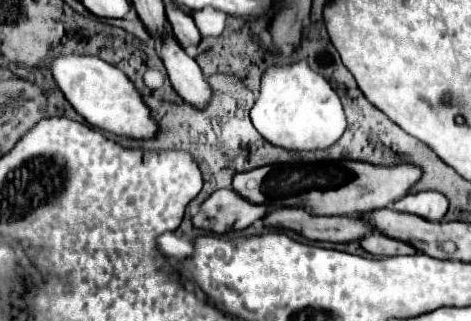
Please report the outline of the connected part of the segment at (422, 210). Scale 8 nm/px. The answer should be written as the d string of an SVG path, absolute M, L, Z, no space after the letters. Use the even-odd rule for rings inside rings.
M435 190L407 194L395 202L395 210L417 214L427 220L441 220L447 214L447 208L449 208L447 196L443 196L441 192L435 192Z

